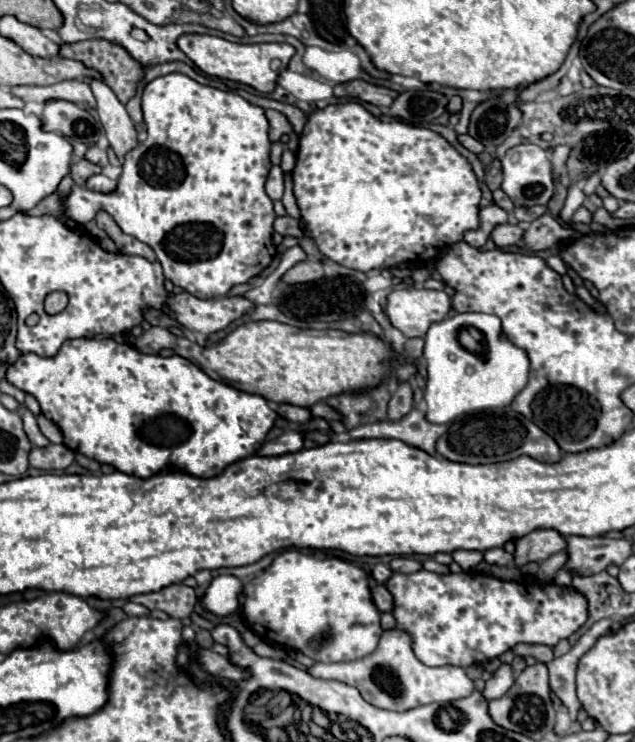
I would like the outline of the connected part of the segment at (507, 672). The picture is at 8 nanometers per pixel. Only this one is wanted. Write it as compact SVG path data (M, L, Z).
M501 663L501 667L493 673L493 677L485 683L485 691L483 691L483 695L485 695L485 699L499 699L499 697L503 697L507 691L509 691L509 687L511 687L511 683L515 681L515 671L513 671L513 667L509 665L509 663Z

